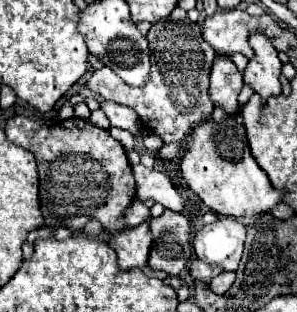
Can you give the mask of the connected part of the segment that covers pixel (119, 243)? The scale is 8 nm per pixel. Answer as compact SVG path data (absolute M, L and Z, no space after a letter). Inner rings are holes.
M142 223L134 229L112 233L108 245L116 251L120 269L142 269L148 263L148 255L152 249L152 233L148 229L148 223Z

